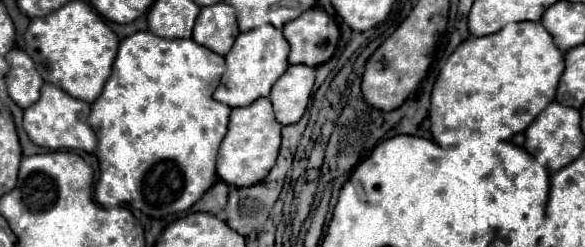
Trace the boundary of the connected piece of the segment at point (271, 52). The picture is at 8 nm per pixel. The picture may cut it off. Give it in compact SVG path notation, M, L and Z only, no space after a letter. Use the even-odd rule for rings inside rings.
M262 25L258 29L240 33L230 53L224 57L228 69L222 75L222 83L214 91L214 99L234 109L234 107L246 107L260 97L268 97L276 79L282 77L282 73L288 69L288 51L290 45L284 39L282 31L274 29L272 25Z

